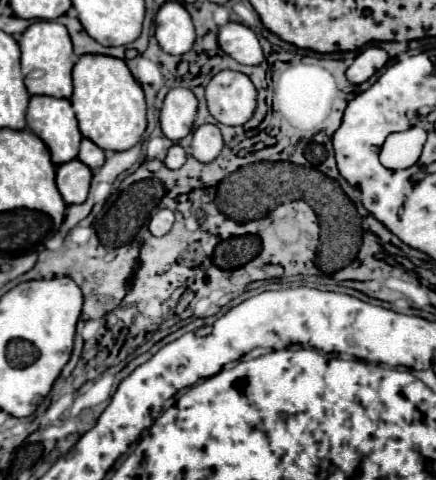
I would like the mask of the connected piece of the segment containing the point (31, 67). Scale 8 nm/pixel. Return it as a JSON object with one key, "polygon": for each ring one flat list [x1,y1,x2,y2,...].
{"polygon":[[36,21,20,35,20,51,22,51,22,75,30,95,50,95,70,99,72,95,72,67,76,63,76,55,72,51,72,41,68,29,56,21]]}

